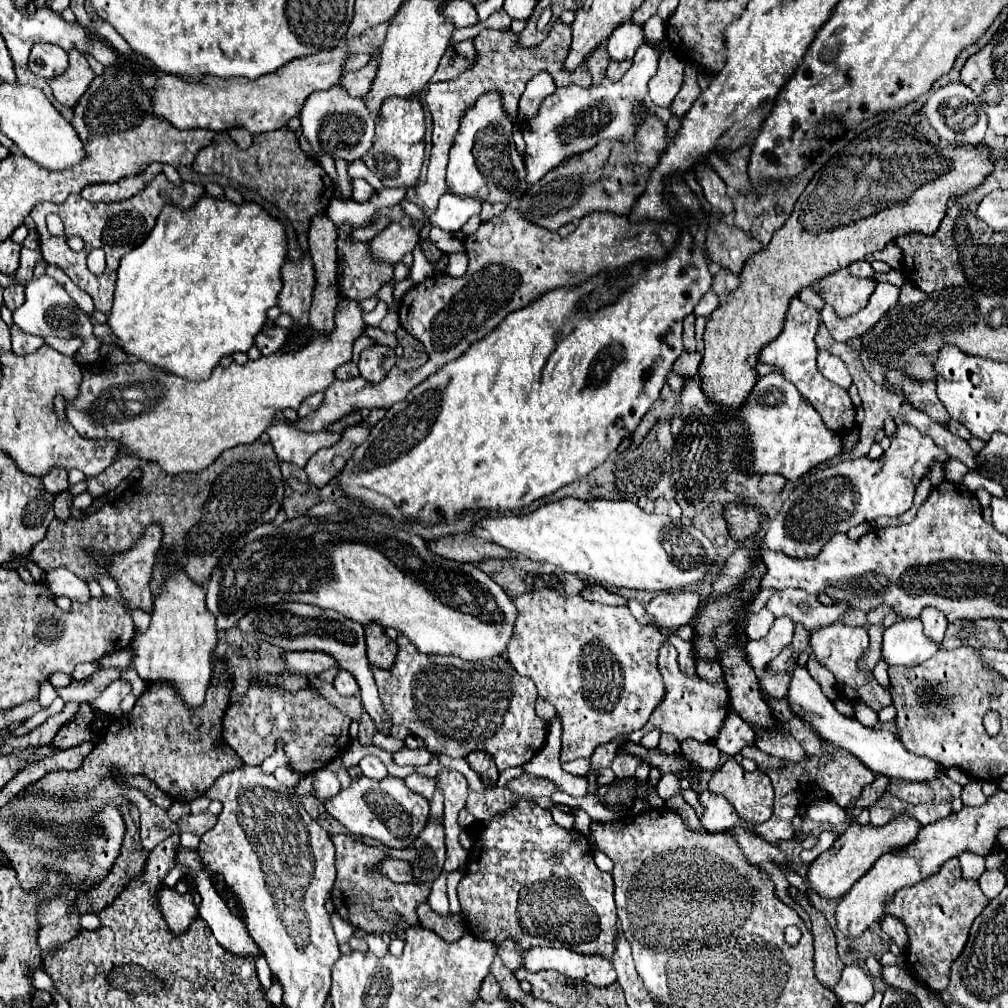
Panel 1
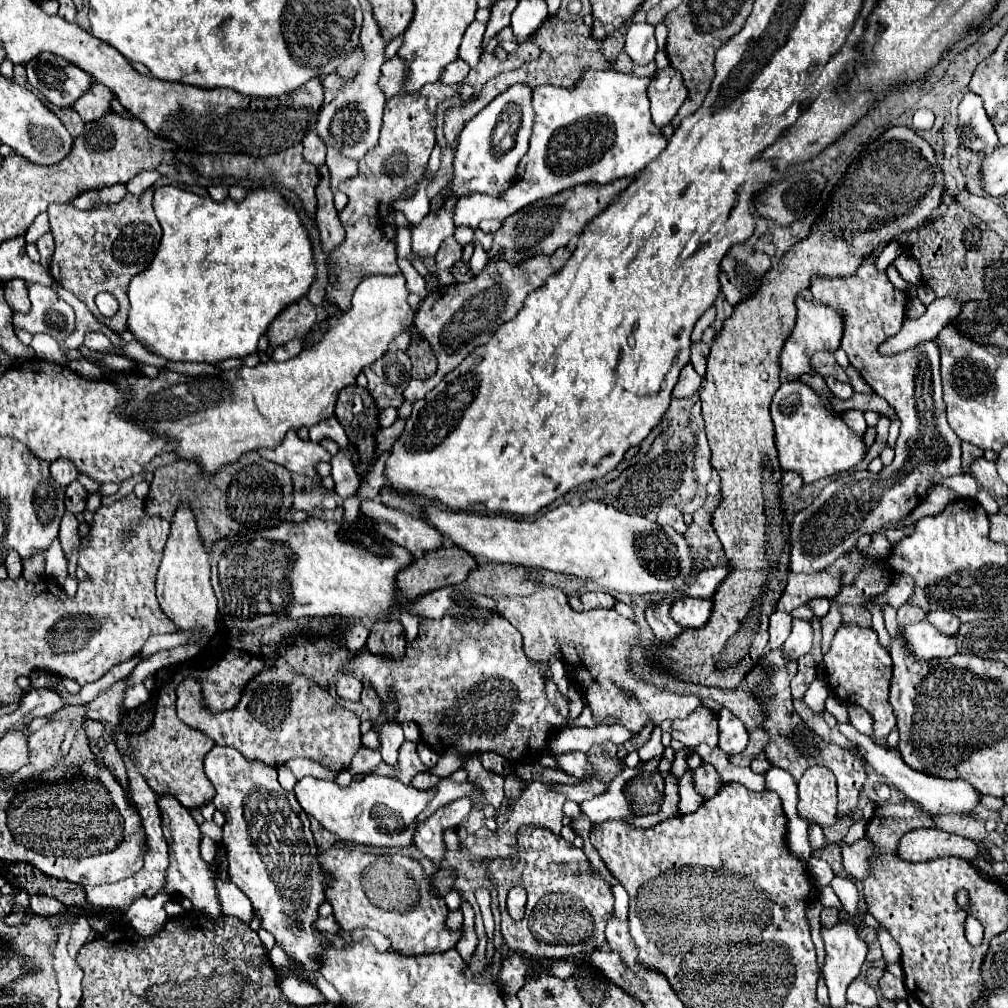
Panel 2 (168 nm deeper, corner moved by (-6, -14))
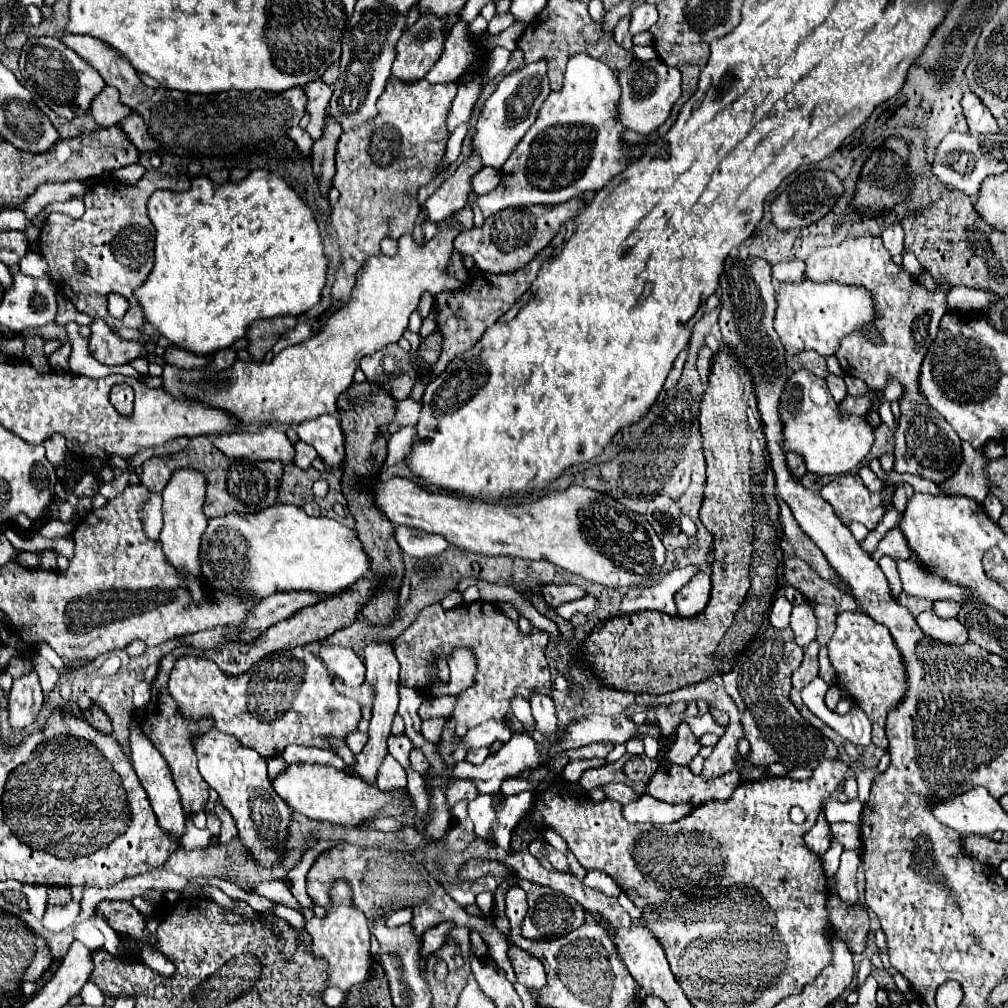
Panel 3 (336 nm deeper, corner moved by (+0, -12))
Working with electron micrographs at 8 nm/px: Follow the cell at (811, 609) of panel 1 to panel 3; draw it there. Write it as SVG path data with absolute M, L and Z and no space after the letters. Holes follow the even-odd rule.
M899 560L897 570L901 576L903 592L915 598L927 598L931 602L953 598L957 602L963 602L963 598L967 596L965 590L959 590L957 586L943 582L941 578L933 578L933 574L927 574L925 568L921 568L913 560Z

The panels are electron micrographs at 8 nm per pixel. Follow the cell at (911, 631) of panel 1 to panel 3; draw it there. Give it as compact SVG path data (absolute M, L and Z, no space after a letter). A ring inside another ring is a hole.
M927 610L927 612L921 612L915 620L919 628L923 630L923 634L933 640L939 640L945 644L965 644L967 642L965 626L957 618L941 620L931 610Z

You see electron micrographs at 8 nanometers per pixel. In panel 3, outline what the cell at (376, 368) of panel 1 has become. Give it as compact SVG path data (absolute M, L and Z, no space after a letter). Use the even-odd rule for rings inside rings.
M389 344L379 352L365 356L361 360L361 370L369 382L385 388L397 402L409 396L417 378L409 354L397 344Z

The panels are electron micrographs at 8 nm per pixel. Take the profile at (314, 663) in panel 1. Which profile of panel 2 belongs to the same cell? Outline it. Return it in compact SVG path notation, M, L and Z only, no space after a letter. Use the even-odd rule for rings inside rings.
M451 614L439 618L439 622L421 622L419 634L415 640L407 642L403 658L395 660L387 654L361 652L345 672L359 680L371 682L383 700L397 698L397 722L417 722L423 740L437 754L467 756L497 752L513 762L531 760L535 758L535 752L547 748L549 736L567 722L547 698L543 666L539 666L539 662L529 662L527 654L523 654L523 636L501 614L489 614L485 624L479 624L477 620L467 622L463 616L451 618Z

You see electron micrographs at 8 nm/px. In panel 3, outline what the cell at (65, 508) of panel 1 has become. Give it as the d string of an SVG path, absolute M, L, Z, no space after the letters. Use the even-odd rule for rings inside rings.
M89 472L83 474L81 480L77 482L77 486L73 488L73 494L79 496L79 498L83 498L83 496L93 498L97 492L99 492L99 482L97 482L97 478L95 478L93 474L89 474Z

